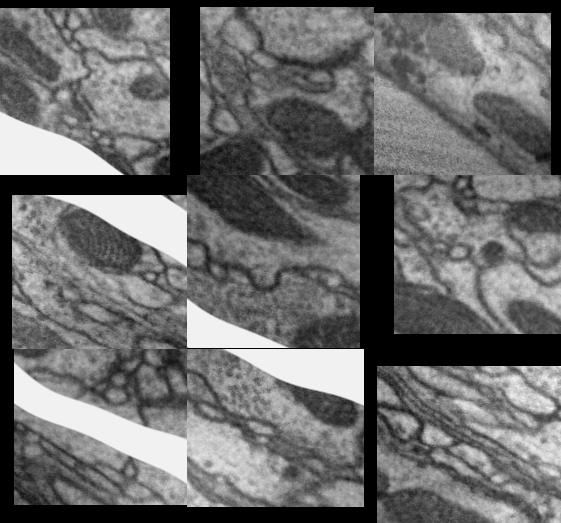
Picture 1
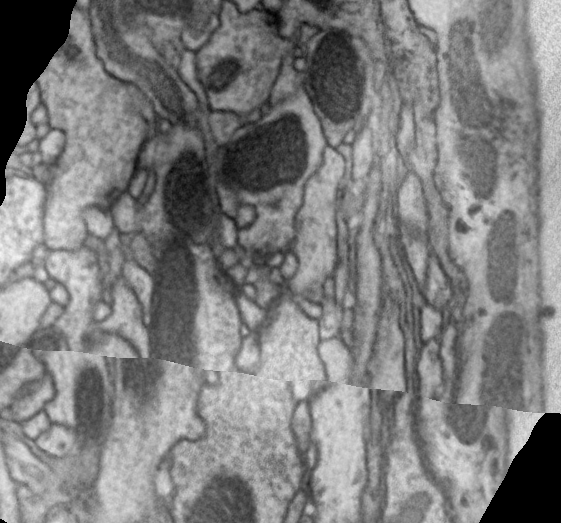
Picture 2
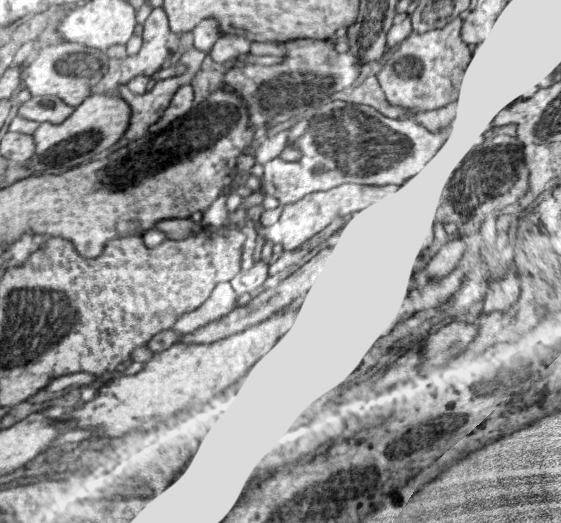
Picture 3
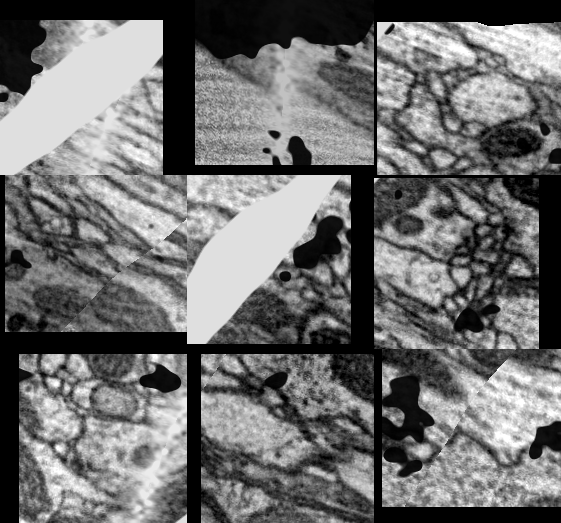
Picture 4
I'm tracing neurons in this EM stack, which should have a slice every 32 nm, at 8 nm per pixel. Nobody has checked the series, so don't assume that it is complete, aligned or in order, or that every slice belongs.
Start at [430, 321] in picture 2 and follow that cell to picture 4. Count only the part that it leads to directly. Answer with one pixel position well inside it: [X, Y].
[90, 233]

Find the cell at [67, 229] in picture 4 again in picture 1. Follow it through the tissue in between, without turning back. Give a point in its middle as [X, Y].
[405, 425]

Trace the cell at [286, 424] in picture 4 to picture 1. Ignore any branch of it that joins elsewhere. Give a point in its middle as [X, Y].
[218, 449]

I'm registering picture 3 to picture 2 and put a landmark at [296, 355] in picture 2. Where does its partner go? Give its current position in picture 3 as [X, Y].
[202, 272]

